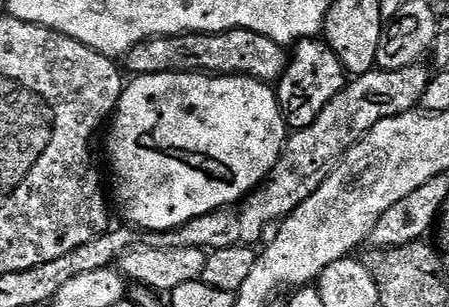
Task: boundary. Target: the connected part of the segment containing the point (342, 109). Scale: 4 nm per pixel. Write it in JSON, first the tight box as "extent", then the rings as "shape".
{"extent":[145,64,433,252],"shape":[[[420,64],[400,70],[376,68],[370,70],[368,74],[358,75],[354,80],[348,81],[345,89],[337,96],[333,96],[333,100],[329,100],[329,104],[325,104],[325,108],[317,116],[315,122],[310,122],[305,129],[294,131],[288,137],[287,145],[283,148],[283,154],[277,160],[275,167],[271,169],[265,185],[262,188],[252,190],[246,198],[242,199],[241,205],[238,207],[238,210],[240,209],[239,215],[236,216],[235,222],[231,222],[232,211],[230,209],[216,210],[213,214],[197,216],[193,220],[189,220],[184,226],[168,229],[168,234],[151,234],[148,238],[145,238],[146,245],[153,248],[202,248],[210,252],[230,246],[251,246],[255,244],[255,241],[262,236],[263,229],[266,226],[272,225],[271,227],[274,227],[283,219],[289,217],[301,204],[305,204],[305,200],[309,200],[309,196],[313,196],[317,192],[317,188],[321,188],[324,180],[331,175],[336,162],[347,153],[349,148],[357,145],[359,139],[364,134],[368,134],[378,122],[398,114],[412,113],[420,105],[422,94],[431,82],[433,75],[432,71],[427,71],[425,67],[426,65]]]}

